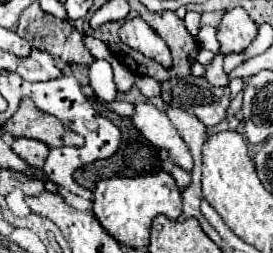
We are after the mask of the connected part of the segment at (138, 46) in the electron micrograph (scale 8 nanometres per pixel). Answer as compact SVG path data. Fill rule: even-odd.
M131 18L125 20L125 24L119 28L119 38L123 44L127 44L133 50L139 50L141 54L153 58L155 62L163 64L165 68L171 66L171 54L167 50L167 44L143 22L143 18Z

